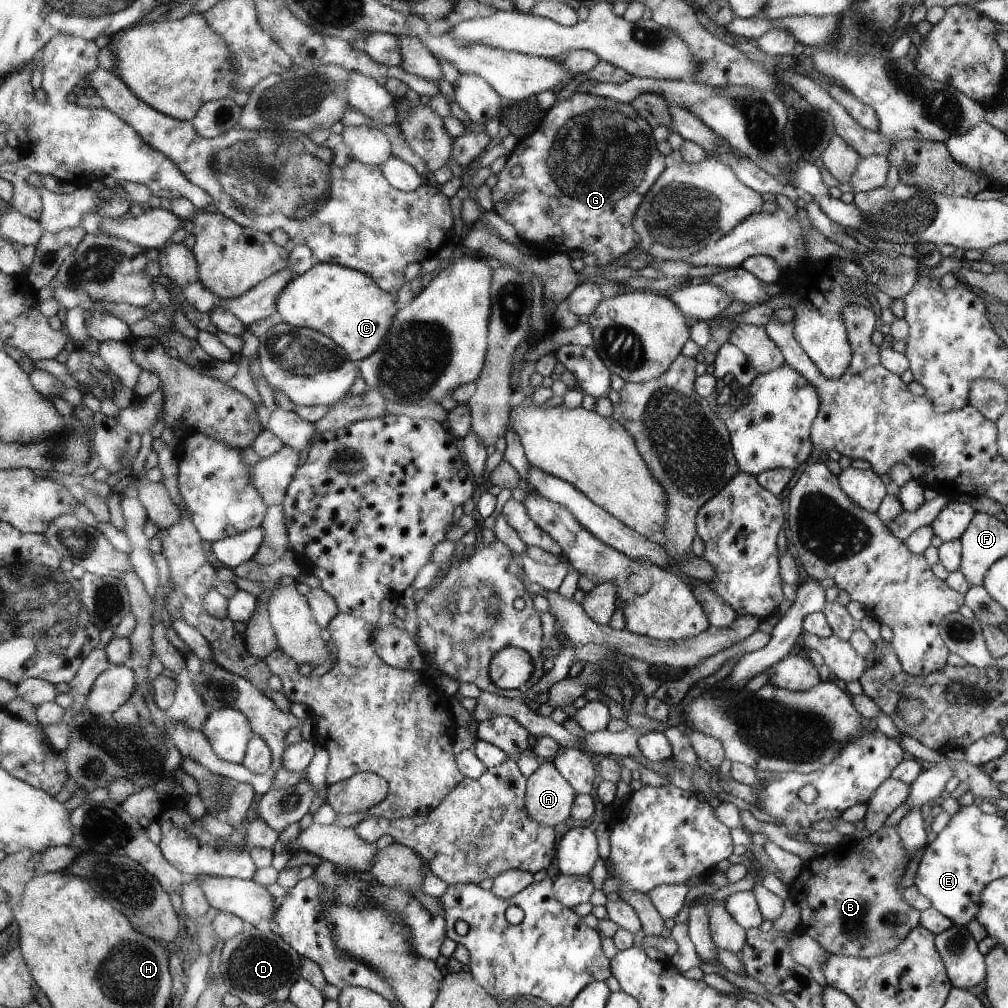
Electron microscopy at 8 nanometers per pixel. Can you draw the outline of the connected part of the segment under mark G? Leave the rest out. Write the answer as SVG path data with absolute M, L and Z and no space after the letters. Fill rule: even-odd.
M576 92L568 100L556 100L535 129L518 139L491 193L493 210L514 227L526 246L550 256L580 250L594 255L595 264L604 269L640 245L641 235L632 226L635 214L666 166L652 140L652 127L636 111L628 103Z

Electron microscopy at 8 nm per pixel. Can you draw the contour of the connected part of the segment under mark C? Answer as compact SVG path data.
M318 262L285 286L277 300L277 311L284 323L317 330L330 337L358 363L376 353L386 342L398 314L395 296L382 290L374 278L362 271Z

